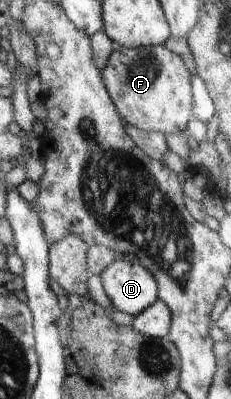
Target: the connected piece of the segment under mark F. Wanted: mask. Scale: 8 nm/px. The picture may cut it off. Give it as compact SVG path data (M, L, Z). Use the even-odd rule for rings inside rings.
M162 44L158 47L125 48L114 45L108 66L102 71L103 83L108 95L115 101L116 111L120 113L126 127L139 128L140 131L160 132L165 137L183 132L191 120L191 87L189 71L179 55L172 53Z

